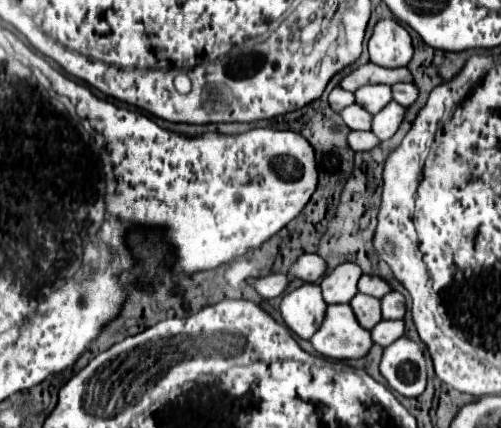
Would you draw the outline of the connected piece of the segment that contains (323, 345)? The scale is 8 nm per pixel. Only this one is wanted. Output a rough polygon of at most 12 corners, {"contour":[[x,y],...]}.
{"contour":[[330,305],[310,339],[330,359],[362,359],[374,341],[350,305]]}

